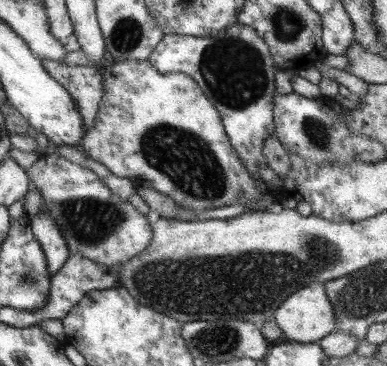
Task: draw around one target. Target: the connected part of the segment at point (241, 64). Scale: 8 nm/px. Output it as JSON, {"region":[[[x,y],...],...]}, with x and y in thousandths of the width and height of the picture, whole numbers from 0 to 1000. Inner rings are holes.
{"region":[[[607,63],[561,93],[545,93],[543,101],[478,98],[473,93],[429,93],[416,115],[395,134],[385,153],[390,178],[416,197],[432,202],[442,197],[465,197],[499,213],[525,243],[525,257],[543,268],[550,290],[571,314],[571,333],[597,396],[607,404],[610,421],[638,459],[638,467],[661,486],[664,516],[682,530],[680,555],[656,555],[638,560],[638,574],[677,568],[677,577],[700,577],[718,568],[716,522],[705,522],[687,500],[672,489],[667,475],[667,451],[690,451],[685,429],[677,421],[677,402],[685,377],[708,363],[711,331],[705,311],[705,265],[711,265],[713,224],[708,208],[716,194],[705,169],[695,126],[664,96],[659,79],[633,71],[623,63]]]}

